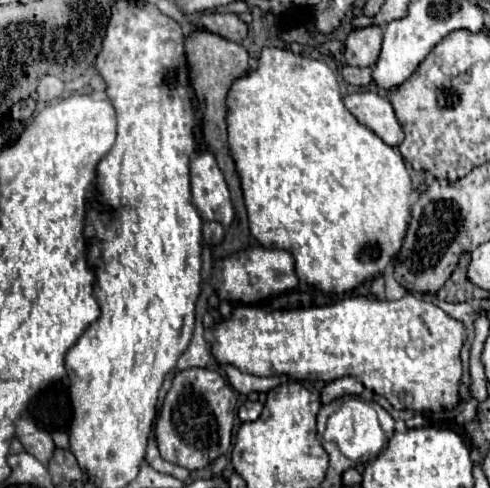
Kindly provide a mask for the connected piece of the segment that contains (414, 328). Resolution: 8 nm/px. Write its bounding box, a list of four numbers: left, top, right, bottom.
[211,294,465,412]

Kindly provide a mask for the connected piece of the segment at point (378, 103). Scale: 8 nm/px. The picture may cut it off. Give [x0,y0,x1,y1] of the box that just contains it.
[343,92,401,146]

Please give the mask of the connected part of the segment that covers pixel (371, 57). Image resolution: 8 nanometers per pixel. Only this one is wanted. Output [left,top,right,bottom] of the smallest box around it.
[345,26,383,66]

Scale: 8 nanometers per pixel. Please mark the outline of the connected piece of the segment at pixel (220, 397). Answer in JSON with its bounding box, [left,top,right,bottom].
[159,368,235,472]

